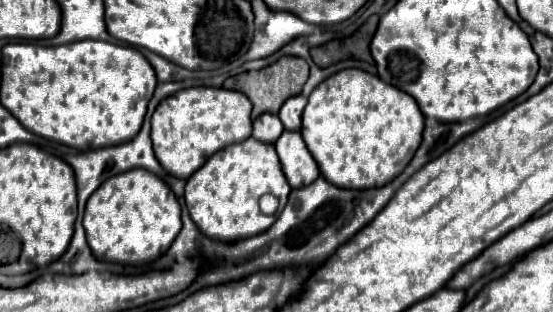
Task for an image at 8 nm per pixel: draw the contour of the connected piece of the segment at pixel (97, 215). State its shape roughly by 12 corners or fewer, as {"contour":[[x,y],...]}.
{"contour":[[149,171],[107,179],[83,227],[95,259],[147,265],[181,231]]}

